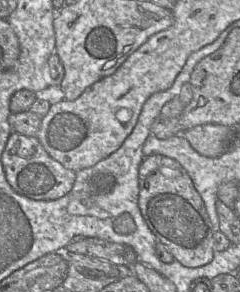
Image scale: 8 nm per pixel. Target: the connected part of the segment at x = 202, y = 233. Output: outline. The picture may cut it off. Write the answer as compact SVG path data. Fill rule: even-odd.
M150 155L139 166L138 206L147 226L175 260L188 268L212 262L215 254L214 230L204 202L186 170L175 160Z

